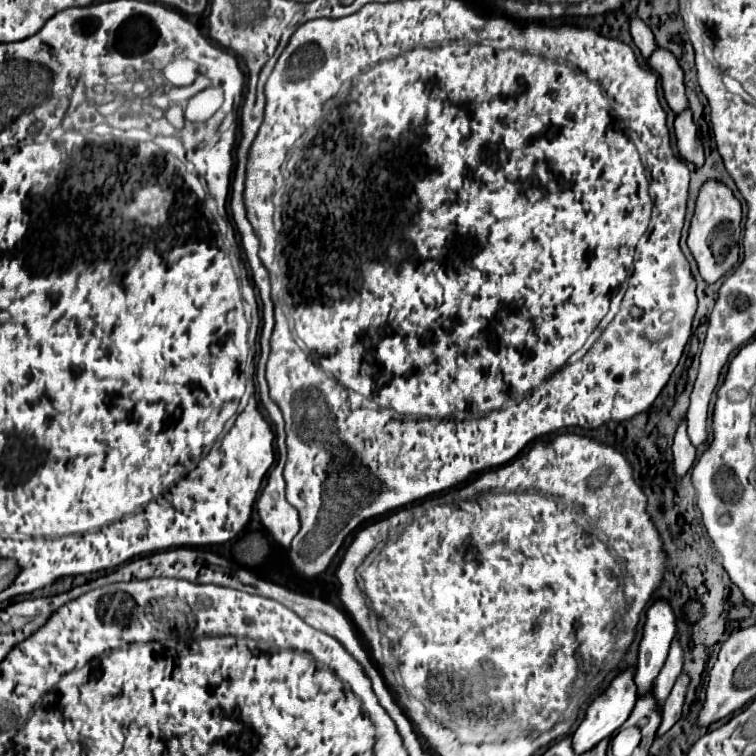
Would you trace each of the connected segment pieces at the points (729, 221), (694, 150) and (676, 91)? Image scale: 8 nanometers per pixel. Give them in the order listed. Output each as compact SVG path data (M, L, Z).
M707 179L697 195L695 211L691 217L687 245L699 265L699 273L707 283L715 283L723 277L739 259L739 239L741 239L741 203L733 195L733 191L715 179Z
M687 107L687 111L683 111L683 115L675 117L675 135L677 135L679 157L701 167L705 161L703 145L701 145L701 139L697 135L697 127L693 123L689 107Z
M657 47L657 51L653 51L647 63L651 65L651 69L659 73L661 87L669 107L675 113L683 111L687 107L687 97L685 97L685 85L683 85L683 69L679 67L677 59L671 55L671 51Z

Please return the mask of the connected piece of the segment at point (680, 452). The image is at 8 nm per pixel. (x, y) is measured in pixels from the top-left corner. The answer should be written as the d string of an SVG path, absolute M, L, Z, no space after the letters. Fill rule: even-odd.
M683 419L679 423L671 449L673 449L673 457L675 457L675 463L673 463L675 465L675 475L681 477L681 475L685 475L685 471L695 461L695 447L691 445L689 435L687 435L687 419Z

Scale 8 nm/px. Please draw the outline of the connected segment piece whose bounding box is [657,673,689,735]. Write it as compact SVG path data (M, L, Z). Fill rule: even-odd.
M681 673L671 689L671 695L665 699L663 703L663 709L661 709L661 725L657 729L657 735L663 735L665 731L669 731L681 717L681 709L683 709L683 701L685 701L685 693L687 693L687 687L689 687L689 675L687 673Z

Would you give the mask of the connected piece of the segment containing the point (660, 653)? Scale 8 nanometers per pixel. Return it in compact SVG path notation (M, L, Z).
M657 599L647 609L647 619L643 625L643 639L639 645L635 683L639 695L653 687L653 681L667 659L671 639L675 637L675 613L667 599Z

